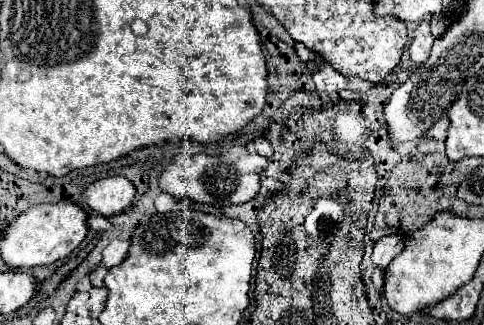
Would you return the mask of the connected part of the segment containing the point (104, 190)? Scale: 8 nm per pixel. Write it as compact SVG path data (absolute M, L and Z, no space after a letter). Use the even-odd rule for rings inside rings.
M109 176L89 184L83 190L83 196L95 212L109 218L129 208L135 198L135 192L137 192L135 184L131 184L125 176Z

